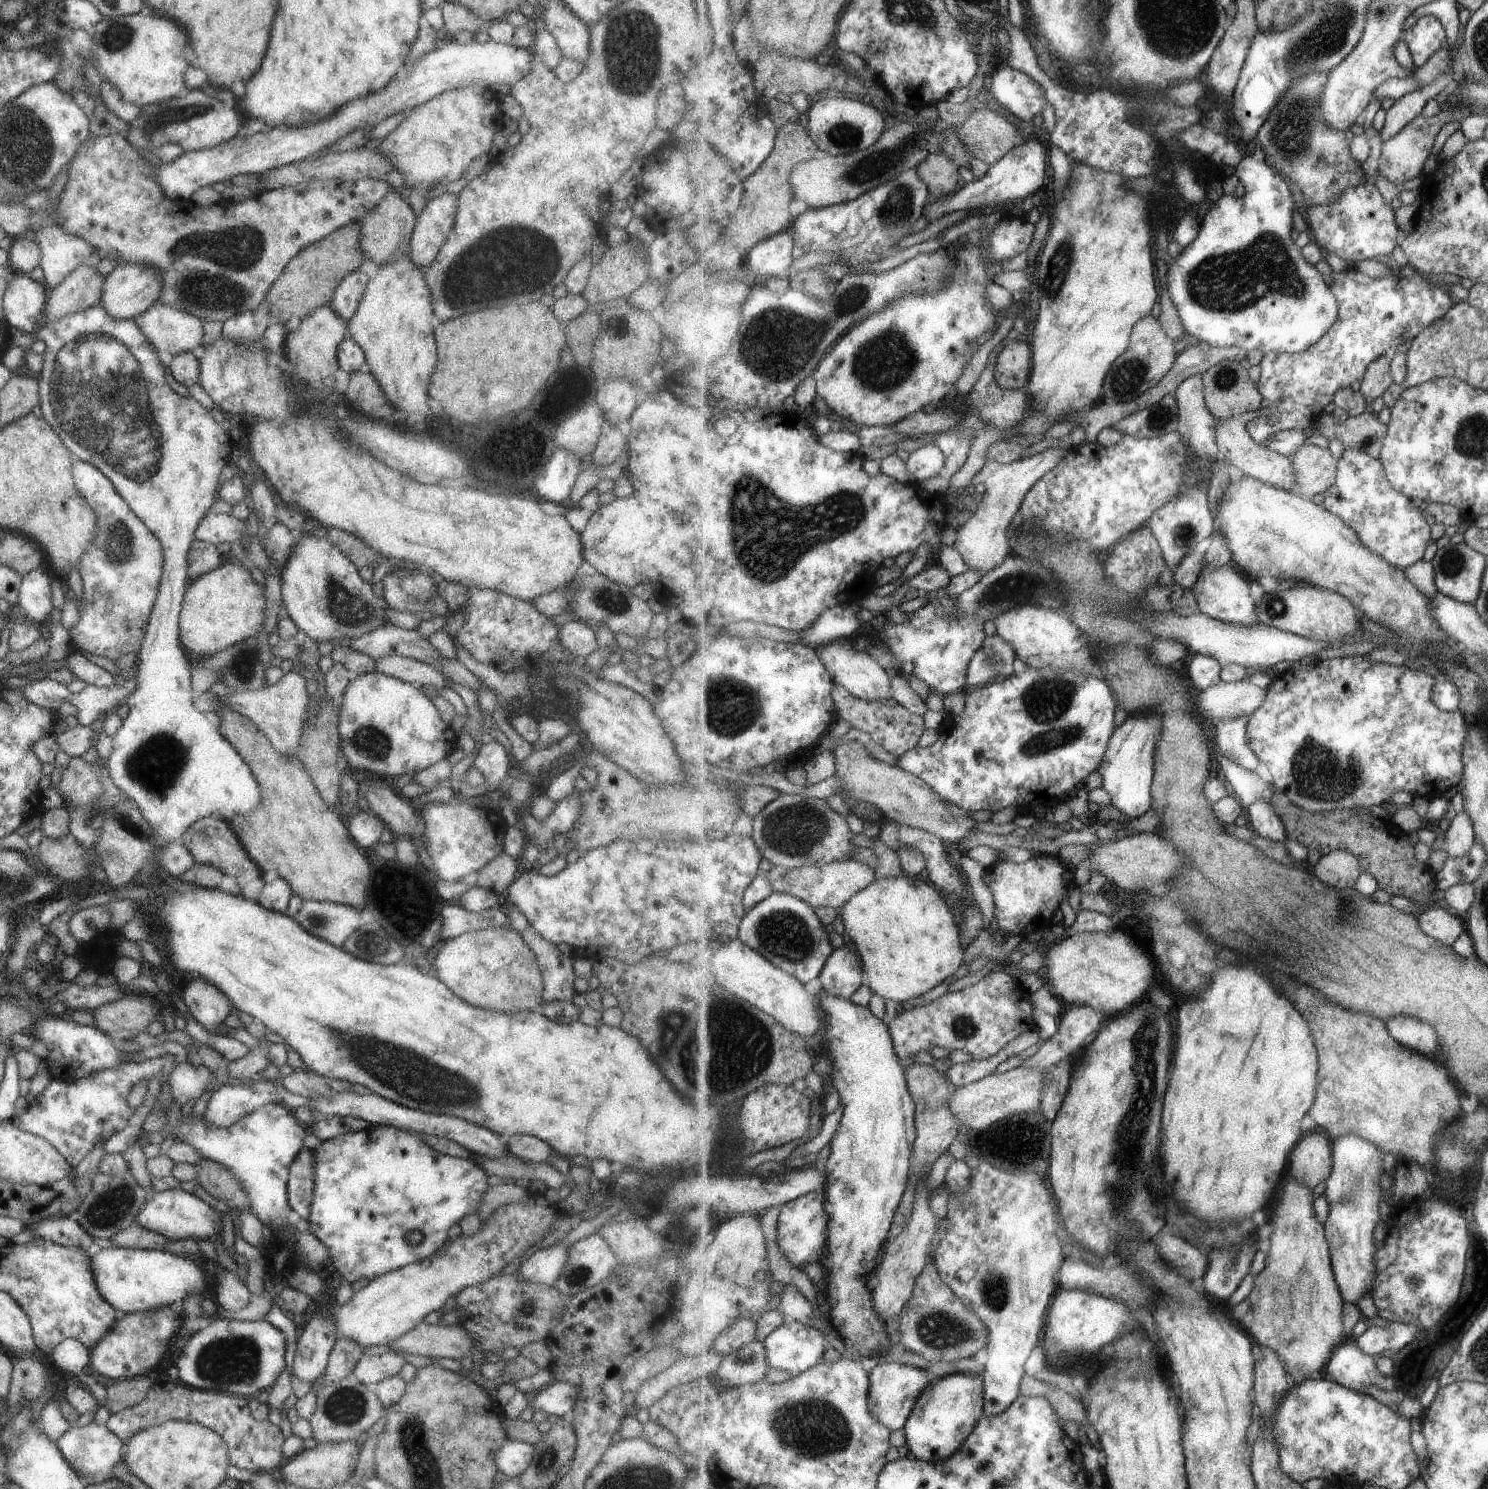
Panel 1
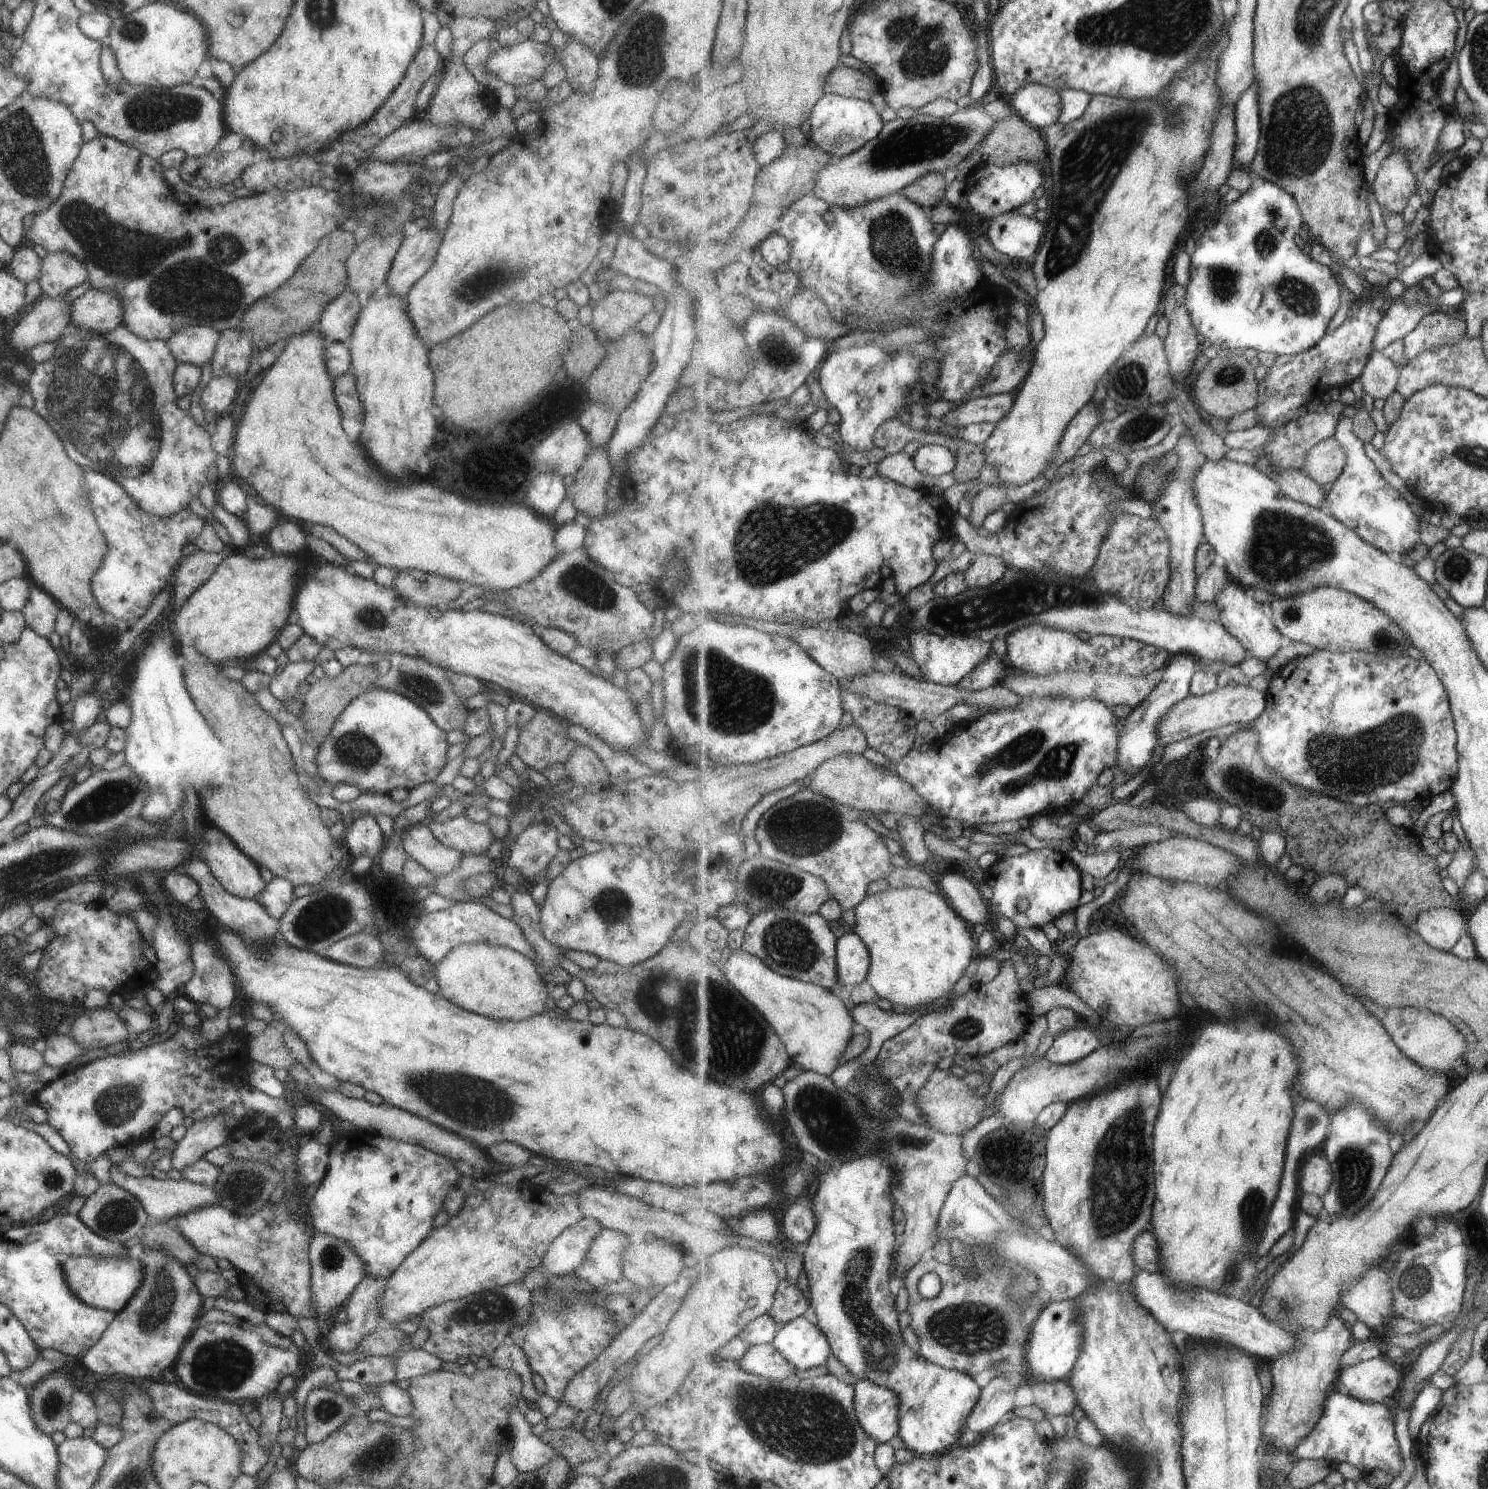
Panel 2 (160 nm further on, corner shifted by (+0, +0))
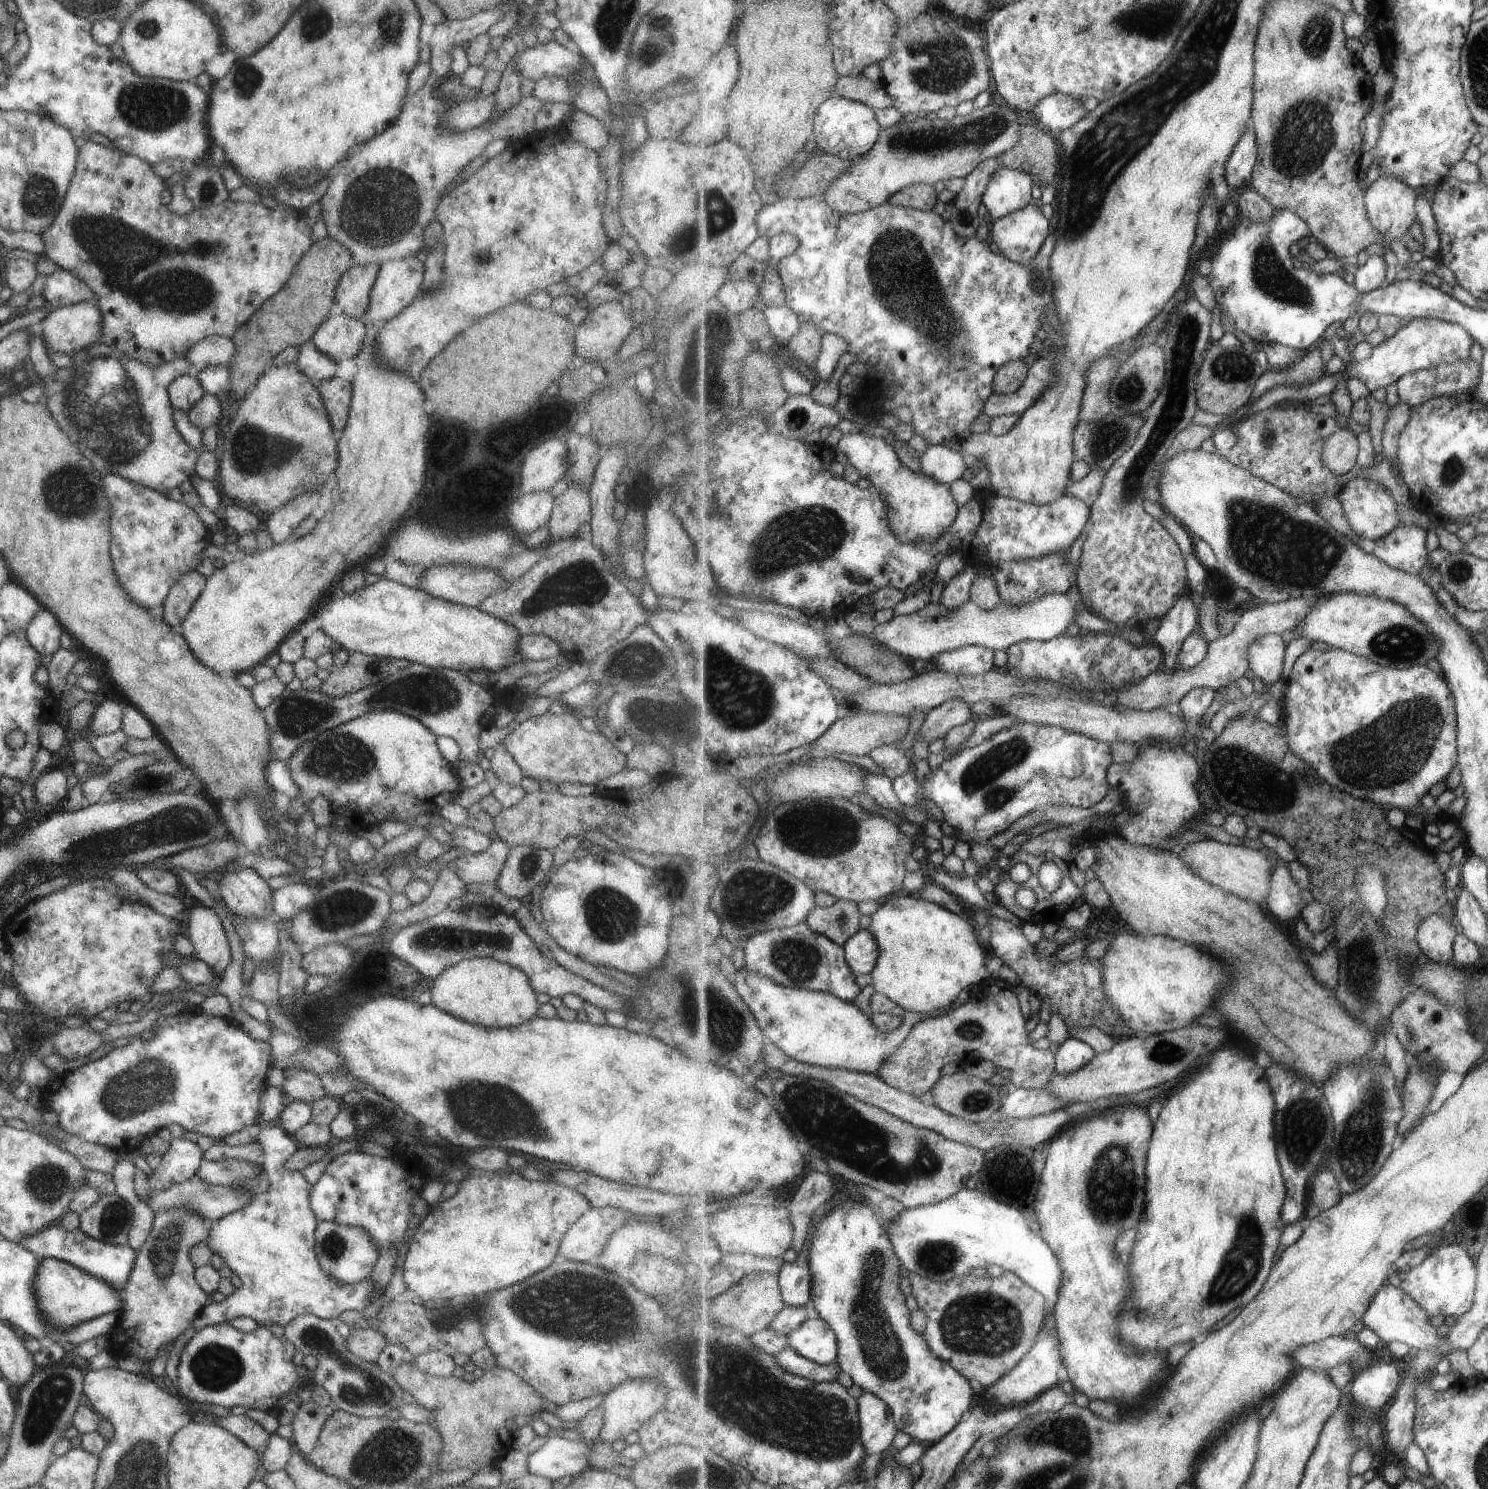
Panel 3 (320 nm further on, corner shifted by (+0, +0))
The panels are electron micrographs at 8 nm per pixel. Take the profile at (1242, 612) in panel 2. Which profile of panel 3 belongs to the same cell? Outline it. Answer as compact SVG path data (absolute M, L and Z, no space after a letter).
M1265 635L1250 646L1250 669L1263 684L1271 686L1282 679L1285 650L1287 644L1279 635Z

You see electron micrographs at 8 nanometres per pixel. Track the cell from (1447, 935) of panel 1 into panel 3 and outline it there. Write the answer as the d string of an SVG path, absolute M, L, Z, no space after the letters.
M1429 915L1418 928L1418 943L1423 956L1436 963L1453 963L1454 942L1458 937L1455 920Z

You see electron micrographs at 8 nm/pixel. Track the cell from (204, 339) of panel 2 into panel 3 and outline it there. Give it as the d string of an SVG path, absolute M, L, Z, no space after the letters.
M213 335L191 345L184 358L193 369L200 371L205 367L222 367L229 364L235 353L232 339Z

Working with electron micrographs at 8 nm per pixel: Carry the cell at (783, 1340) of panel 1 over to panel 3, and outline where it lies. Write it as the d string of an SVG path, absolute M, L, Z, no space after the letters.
M823 1317L807 1319L789 1334L791 1348L822 1365L836 1364L839 1343L835 1331Z

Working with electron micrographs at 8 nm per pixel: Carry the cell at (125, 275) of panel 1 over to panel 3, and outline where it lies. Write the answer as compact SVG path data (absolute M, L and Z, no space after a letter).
M95 299L81 301L64 307L52 308L40 323L39 334L42 336L45 348L61 354L73 355L77 352L89 351L89 347L98 340L100 336L100 312L95 304Z

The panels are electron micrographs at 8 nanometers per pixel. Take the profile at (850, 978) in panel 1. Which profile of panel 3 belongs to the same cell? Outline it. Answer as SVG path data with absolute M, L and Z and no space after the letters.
M860 930L844 944L844 948L847 962L857 976L873 972L880 955L880 948L871 930Z

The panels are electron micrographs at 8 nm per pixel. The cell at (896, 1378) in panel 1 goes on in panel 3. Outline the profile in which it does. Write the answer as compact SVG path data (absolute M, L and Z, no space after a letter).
M864 1392L858 1398L860 1437L869 1455L890 1452L897 1436L898 1426L893 1413L882 1398Z

